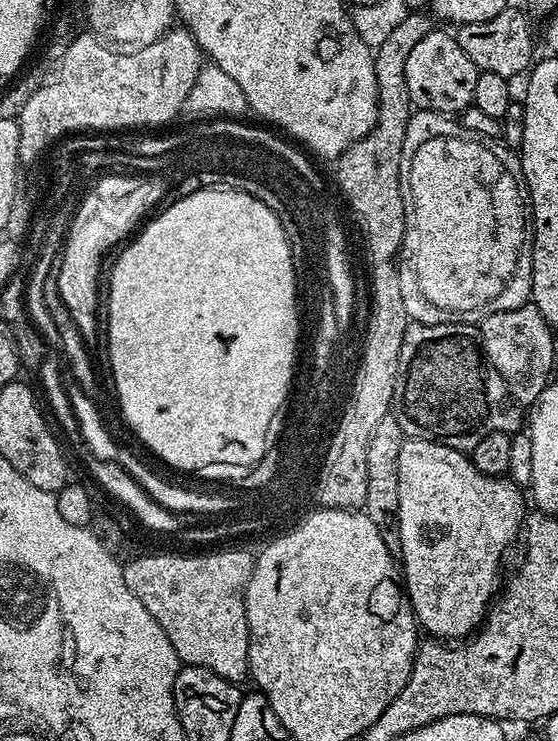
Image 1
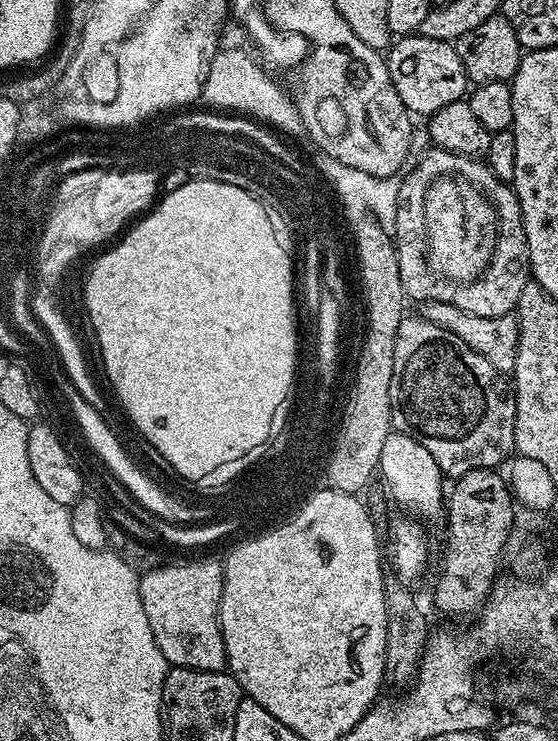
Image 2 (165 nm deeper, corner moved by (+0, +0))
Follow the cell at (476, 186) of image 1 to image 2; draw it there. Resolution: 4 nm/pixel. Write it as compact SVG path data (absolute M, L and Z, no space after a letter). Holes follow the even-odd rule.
M449 174L433 182L424 195L426 254L454 276L474 274L496 248L496 211L483 191L470 180Z

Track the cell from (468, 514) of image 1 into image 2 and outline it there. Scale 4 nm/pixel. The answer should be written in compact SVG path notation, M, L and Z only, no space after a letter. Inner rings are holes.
M393 430L382 445L382 458L378 469L379 475L384 475L388 483L388 492L404 508L409 508L411 515L416 518L420 516L436 516L445 511L446 491L444 492L445 473L438 466L434 454L426 450L414 438L410 438L405 432Z

